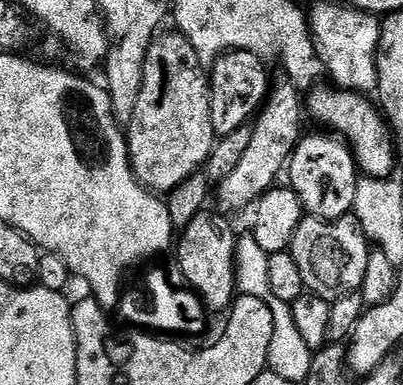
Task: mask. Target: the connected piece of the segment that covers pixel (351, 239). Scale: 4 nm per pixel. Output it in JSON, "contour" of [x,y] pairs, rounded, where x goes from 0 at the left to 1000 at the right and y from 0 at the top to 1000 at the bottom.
{"contour":[[[866,553],[846,569],[757,564],[739,584],[739,605],[730,605],[720,649],[767,758],[811,782],[891,758],[908,719],[918,634],[881,558]]]}

